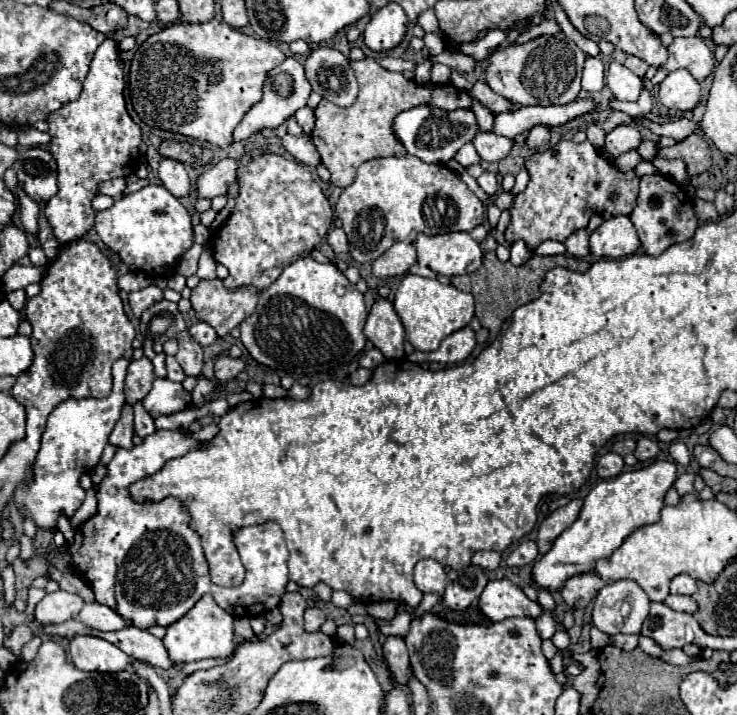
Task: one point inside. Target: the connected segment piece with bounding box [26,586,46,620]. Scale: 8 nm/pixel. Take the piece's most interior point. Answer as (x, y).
(34, 594)

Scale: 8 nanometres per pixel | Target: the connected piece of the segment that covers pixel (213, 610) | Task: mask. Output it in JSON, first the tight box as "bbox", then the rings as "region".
{"bbox":[162,594,236,664],"region":[[[206,594],[180,620],[166,626],[166,636],[162,638],[162,642],[174,664],[186,664],[204,658],[226,658],[234,652],[236,646],[232,624],[234,618],[226,610],[222,610],[210,594]]]}

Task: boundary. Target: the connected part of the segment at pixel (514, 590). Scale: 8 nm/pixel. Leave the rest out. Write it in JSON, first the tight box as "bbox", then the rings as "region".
{"bbox":[478,578,542,622],"region":[[[506,578],[490,580],[484,588],[484,592],[480,594],[478,606],[480,606],[482,614],[486,618],[490,618],[492,622],[500,622],[500,620],[512,618],[512,616],[538,618],[542,612],[540,604],[528,600],[526,594]]]}

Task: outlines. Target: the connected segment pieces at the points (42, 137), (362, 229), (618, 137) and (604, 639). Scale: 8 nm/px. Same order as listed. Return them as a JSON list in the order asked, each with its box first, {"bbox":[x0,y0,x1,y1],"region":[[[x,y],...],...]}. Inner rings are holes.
[{"bbox":[18,126,50,146],"region":[[[32,126],[18,130],[18,144],[22,146],[46,146],[48,142],[50,142],[50,136]]]},{"bbox":[334,154,484,264],"region":[[[410,154],[360,164],[356,180],[342,190],[334,210],[344,224],[350,256],[356,264],[374,262],[394,242],[414,242],[420,232],[426,236],[454,230],[470,232],[484,222],[482,202],[448,166],[426,164]]]},{"bbox":[604,126,642,156],"region":[[[616,126],[612,132],[606,134],[606,146],[604,150],[610,152],[612,156],[620,156],[628,150],[638,148],[638,144],[642,142],[638,128],[634,126]]]},{"bbox":[590,626,612,652],"region":[[[592,626],[590,636],[592,636],[592,650],[594,650],[594,652],[600,652],[600,650],[602,650],[602,648],[606,648],[608,644],[612,644],[612,638],[610,638],[608,634],[604,634],[604,632],[596,630],[594,626]]]}]

